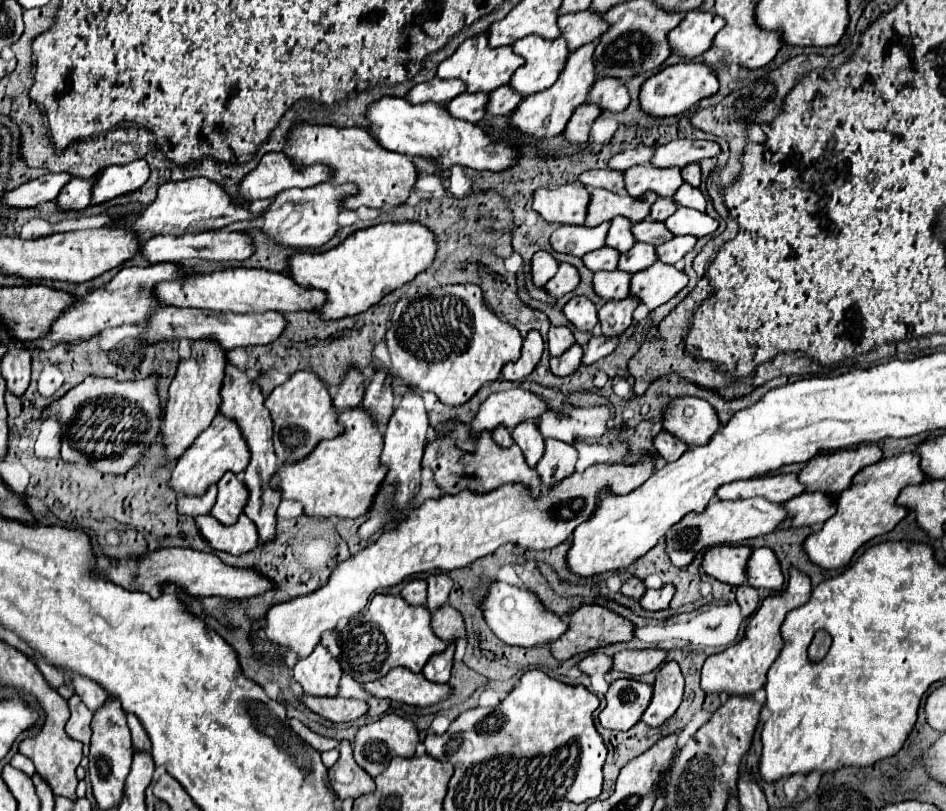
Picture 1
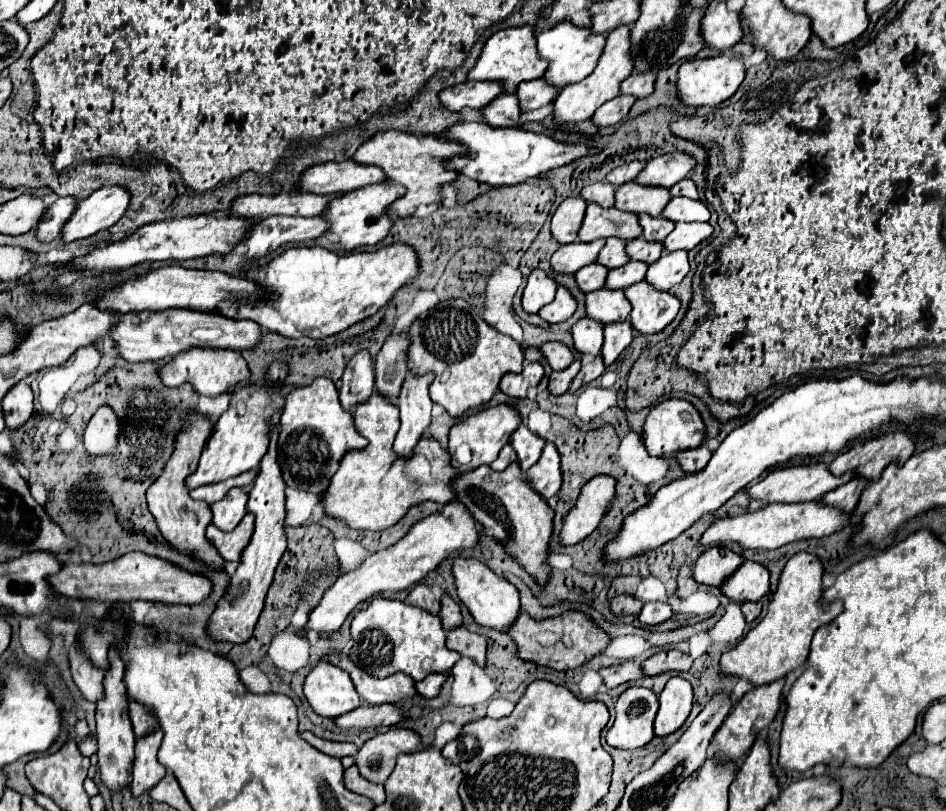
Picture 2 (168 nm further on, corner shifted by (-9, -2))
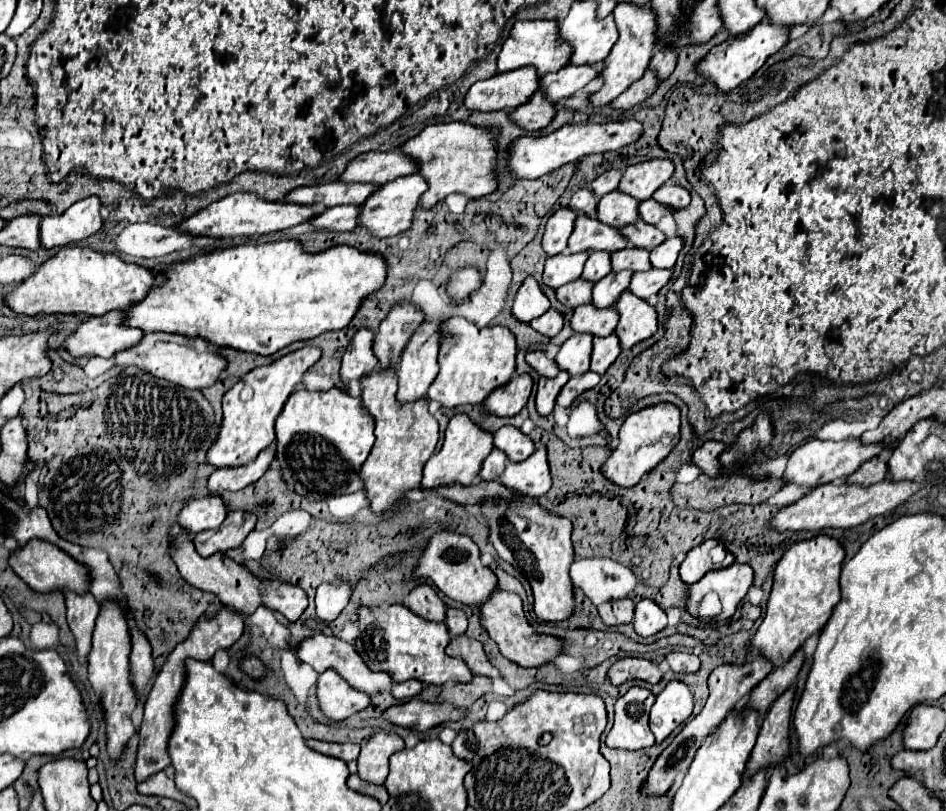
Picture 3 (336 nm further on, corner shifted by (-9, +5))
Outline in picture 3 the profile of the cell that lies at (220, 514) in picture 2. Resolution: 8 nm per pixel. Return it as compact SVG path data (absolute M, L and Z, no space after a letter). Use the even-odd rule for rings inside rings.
M209 495L203 499L187 501L179 511L177 523L191 533L199 533L205 529L219 527L227 519L227 515L229 515L229 509L223 497Z

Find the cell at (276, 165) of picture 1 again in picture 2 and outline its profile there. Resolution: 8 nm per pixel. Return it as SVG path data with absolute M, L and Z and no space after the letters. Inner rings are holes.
M355 160L327 162L313 168L301 176L299 190L311 194L345 194L369 184L381 184L387 176L375 166L365 166Z

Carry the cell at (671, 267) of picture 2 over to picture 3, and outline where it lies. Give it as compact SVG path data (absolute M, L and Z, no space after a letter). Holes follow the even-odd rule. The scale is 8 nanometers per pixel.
M673 267L671 269L649 269L643 273L635 273L631 279L629 291L635 293L637 297L649 299L651 295L659 293L659 289L665 287L671 277L673 277Z

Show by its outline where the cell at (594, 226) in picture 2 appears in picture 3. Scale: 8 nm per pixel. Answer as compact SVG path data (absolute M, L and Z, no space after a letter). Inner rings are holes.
M577 215L567 251L577 253L577 251L593 249L593 251L613 253L615 249L623 249L623 247L627 247L627 241L619 237L619 229L611 229L611 225L601 225L601 221L593 217Z

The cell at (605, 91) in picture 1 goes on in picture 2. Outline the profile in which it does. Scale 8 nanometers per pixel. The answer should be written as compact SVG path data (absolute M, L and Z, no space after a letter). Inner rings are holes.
M633 72L627 80L621 84L621 94L631 94L637 98L647 98L655 90L655 72Z

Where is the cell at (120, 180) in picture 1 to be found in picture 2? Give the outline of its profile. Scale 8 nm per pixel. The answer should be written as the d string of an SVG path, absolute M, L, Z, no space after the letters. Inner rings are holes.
M99 188L87 200L81 200L61 230L63 242L89 238L111 228L127 210L127 192L123 188Z

